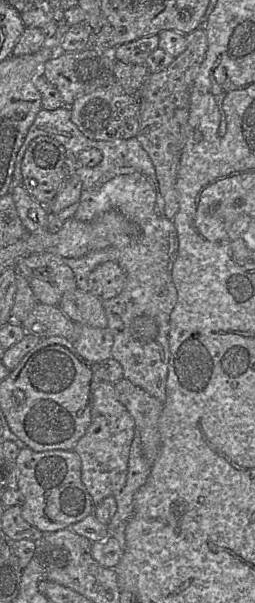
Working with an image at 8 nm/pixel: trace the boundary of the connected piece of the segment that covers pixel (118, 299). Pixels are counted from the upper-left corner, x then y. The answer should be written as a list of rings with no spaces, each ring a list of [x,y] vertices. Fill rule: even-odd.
[[[136,137],[109,141],[109,144],[94,142],[93,147],[113,148],[113,153],[117,154],[112,160],[125,159],[124,167],[120,167],[120,174],[107,181],[105,174],[91,174],[94,167],[77,165],[82,190],[74,218],[90,222],[109,210],[116,210],[136,224],[140,232],[126,247],[107,247],[80,258],[65,259],[65,262],[74,274],[76,288],[87,292],[88,277],[97,266],[112,261],[122,268],[125,273],[123,290],[116,297],[102,301],[107,328],[113,335],[111,357],[121,365],[124,379],[164,404],[170,360],[169,322],[177,303],[172,277],[178,251],[176,227],[164,214],[154,166]]]

